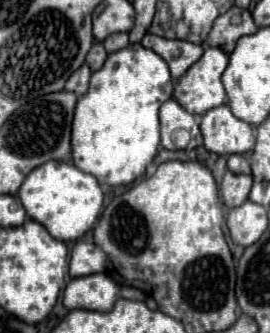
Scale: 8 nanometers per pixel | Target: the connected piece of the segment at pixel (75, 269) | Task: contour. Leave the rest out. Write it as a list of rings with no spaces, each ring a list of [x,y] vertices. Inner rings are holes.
[[[78,240],[78,244],[70,252],[70,276],[88,276],[96,272],[104,272],[106,254],[92,242]]]

